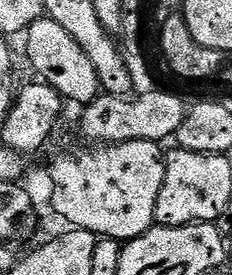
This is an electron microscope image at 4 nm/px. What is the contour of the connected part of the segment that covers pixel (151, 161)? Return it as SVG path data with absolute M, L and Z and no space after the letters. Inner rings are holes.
M124 141L96 146L93 152L68 152L52 164L52 204L73 229L95 232L97 237L127 242L146 234L156 224L158 194L164 181L165 153L154 141Z

